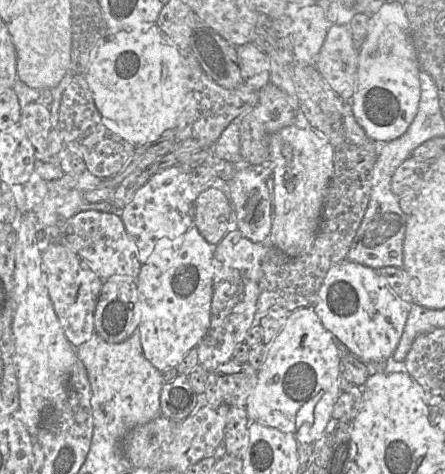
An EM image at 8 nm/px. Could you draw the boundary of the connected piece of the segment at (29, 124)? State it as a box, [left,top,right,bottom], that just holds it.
[19,101,50,163]

